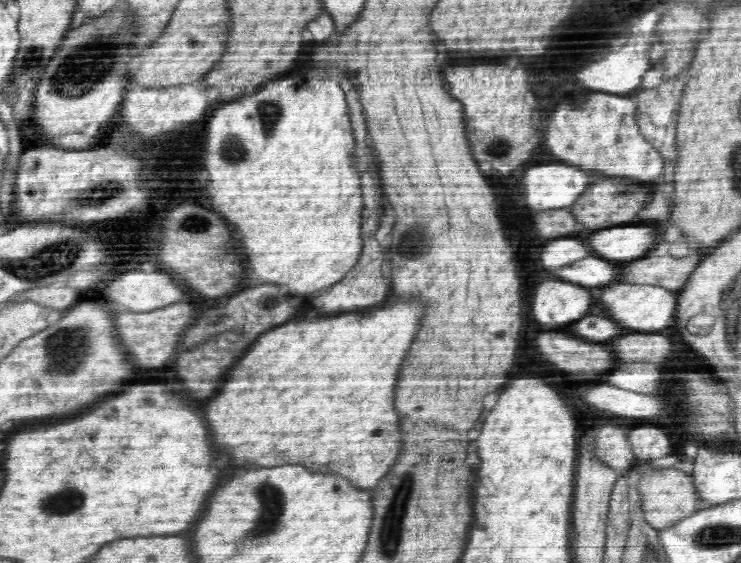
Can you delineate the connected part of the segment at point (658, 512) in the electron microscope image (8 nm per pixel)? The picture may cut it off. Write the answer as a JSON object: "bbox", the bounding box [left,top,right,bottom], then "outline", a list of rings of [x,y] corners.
{"bbox":[628,462,702,530],"outline":[[[637,462],[628,472],[633,477],[632,488],[638,489],[638,497],[646,521],[657,530],[670,528],[676,522],[681,522],[682,518],[688,518],[690,514],[698,513],[702,509],[702,500],[698,495],[697,486],[694,486],[692,476],[682,469],[674,466],[639,472],[639,462]]]}

